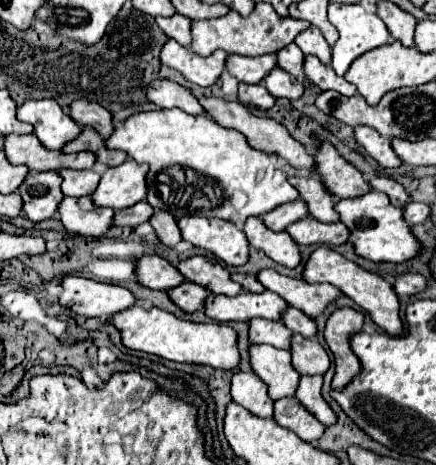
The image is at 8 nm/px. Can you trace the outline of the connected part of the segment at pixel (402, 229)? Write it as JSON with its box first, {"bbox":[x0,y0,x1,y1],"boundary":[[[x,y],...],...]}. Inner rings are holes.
{"bbox":[336,191,420,263],"boundary":[[[370,191],[360,197],[338,199],[336,211],[340,215],[340,221],[350,231],[350,241],[358,257],[364,257],[368,261],[392,261],[392,263],[402,263],[418,257],[420,253],[418,241],[414,239],[408,223],[404,221],[402,211],[396,209],[384,193]]]}

